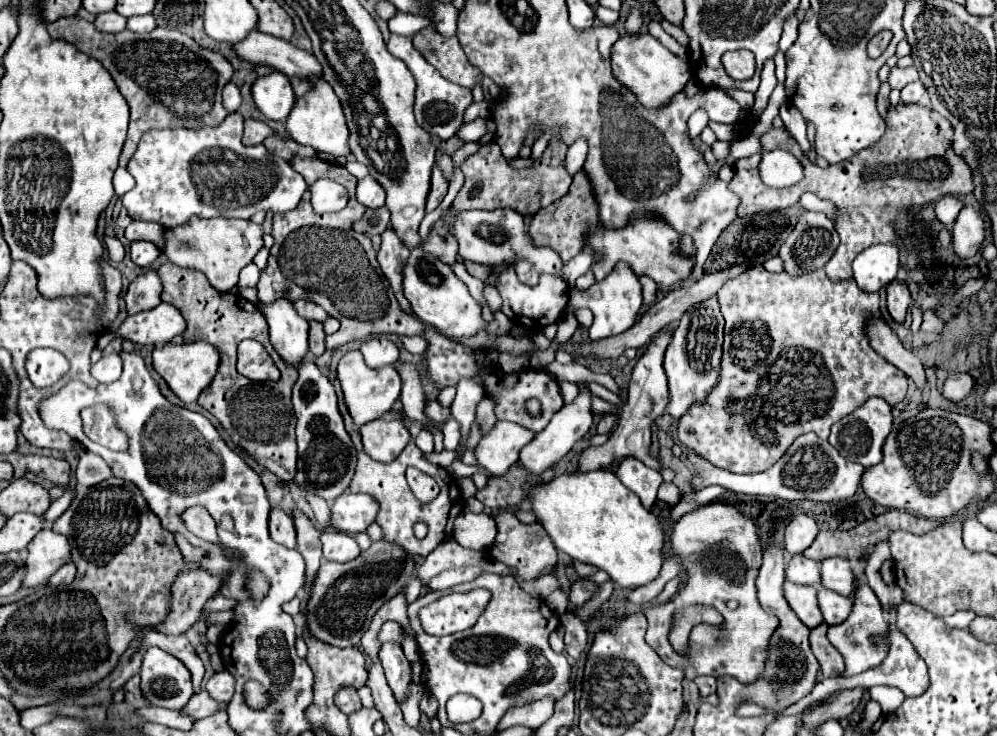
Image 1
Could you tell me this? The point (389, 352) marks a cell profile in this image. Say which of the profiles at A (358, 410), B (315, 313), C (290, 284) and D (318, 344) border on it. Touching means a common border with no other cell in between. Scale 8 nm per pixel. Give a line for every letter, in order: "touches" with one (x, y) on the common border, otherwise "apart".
A: touches (368, 365)
B: apart
C: touches (372, 335)
D: apart

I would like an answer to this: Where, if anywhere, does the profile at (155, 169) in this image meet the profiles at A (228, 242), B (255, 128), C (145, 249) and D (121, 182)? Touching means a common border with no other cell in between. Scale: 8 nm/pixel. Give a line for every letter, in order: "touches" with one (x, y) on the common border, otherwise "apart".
A: touches (207, 219)
B: touches (242, 140)
C: apart
D: touches (134, 181)

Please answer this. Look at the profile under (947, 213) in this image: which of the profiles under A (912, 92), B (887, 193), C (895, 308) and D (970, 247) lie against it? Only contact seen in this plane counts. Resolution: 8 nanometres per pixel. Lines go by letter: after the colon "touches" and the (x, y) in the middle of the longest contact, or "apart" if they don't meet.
A: apart
B: touches (950, 195)
C: apart
D: touches (956, 216)

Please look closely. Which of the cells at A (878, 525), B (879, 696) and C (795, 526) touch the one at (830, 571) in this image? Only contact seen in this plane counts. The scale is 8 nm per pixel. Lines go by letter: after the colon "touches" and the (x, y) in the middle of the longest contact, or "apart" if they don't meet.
A: touches (833, 556)
B: apart
C: apart

